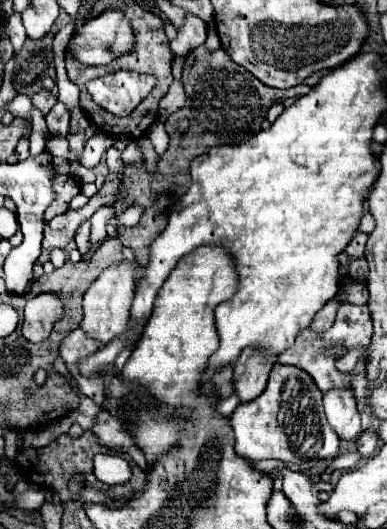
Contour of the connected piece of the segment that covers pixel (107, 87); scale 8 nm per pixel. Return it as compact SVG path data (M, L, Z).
M122 70L92 80L88 88L98 106L116 116L128 116L138 106L138 102L150 94L152 86L154 78Z

